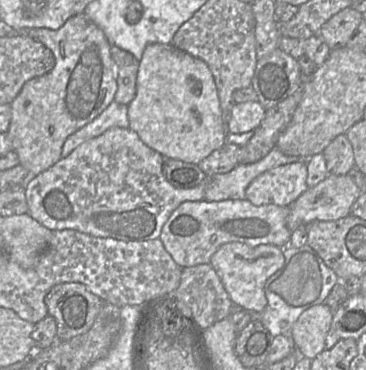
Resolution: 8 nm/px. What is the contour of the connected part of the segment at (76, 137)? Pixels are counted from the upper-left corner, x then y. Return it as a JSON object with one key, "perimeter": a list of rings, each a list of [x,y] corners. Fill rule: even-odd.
{"perimeter":[[[112,101],[94,120],[71,134],[62,146],[61,157],[67,157],[83,142],[95,138],[111,127],[129,127],[128,106]]]}

